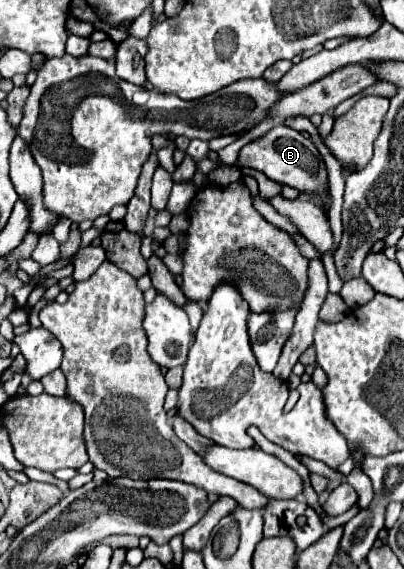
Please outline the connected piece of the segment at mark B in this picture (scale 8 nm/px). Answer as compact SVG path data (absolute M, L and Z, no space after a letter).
M275 126L269 130L263 138L249 142L239 152L239 166L253 168L263 172L267 178L291 186L295 190L307 190L307 194L319 194L321 206L331 206L331 194L329 194L329 180L327 180L327 166L313 144L311 138L305 138L301 132L291 130L287 126Z

